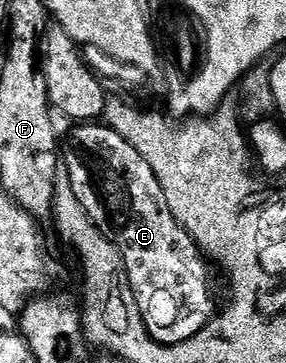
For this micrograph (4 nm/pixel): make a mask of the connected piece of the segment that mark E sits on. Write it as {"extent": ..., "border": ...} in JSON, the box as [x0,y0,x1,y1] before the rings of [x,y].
{"extent":[62,121,217,347],"border":[[[88,121],[76,125],[68,144],[62,147],[62,165],[66,172],[69,188],[78,197],[82,209],[90,213],[90,221],[98,229],[102,229],[104,237],[114,243],[122,253],[128,284],[132,287],[134,297],[138,301],[138,309],[148,326],[148,332],[154,341],[173,347],[176,343],[194,337],[217,314],[216,303],[212,300],[212,271],[209,260],[200,246],[190,237],[190,233],[181,225],[174,213],[170,213],[170,205],[166,205],[166,193],[162,193],[162,185],[158,185],[158,177],[154,177],[154,169],[146,165],[146,157],[126,141],[112,127],[100,121]]]}

